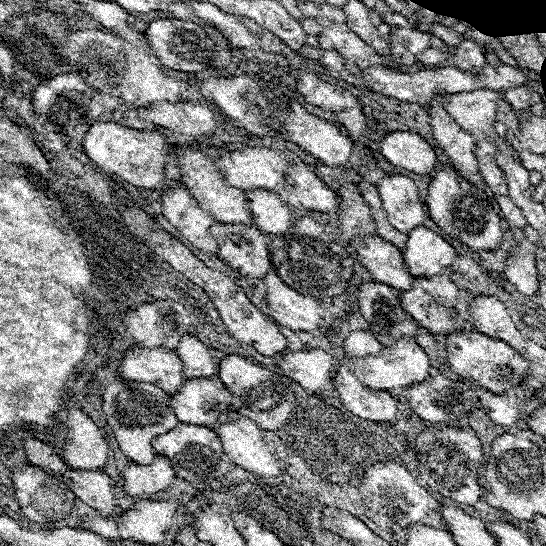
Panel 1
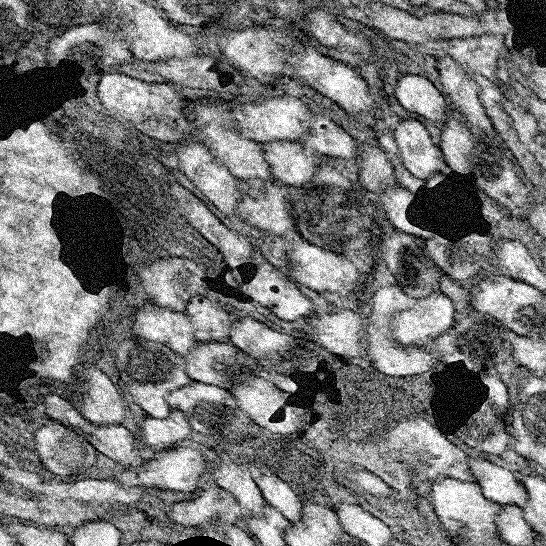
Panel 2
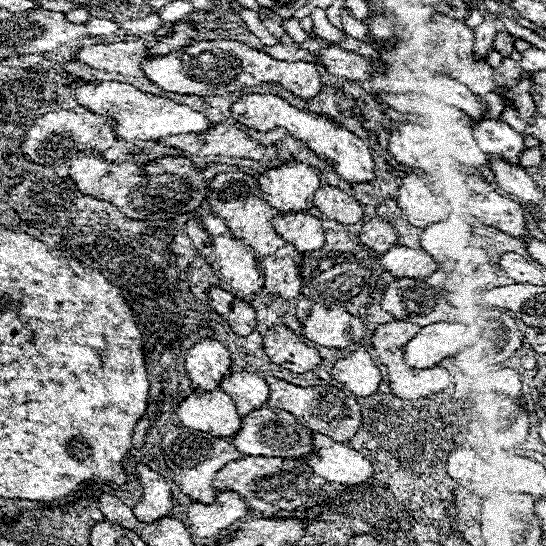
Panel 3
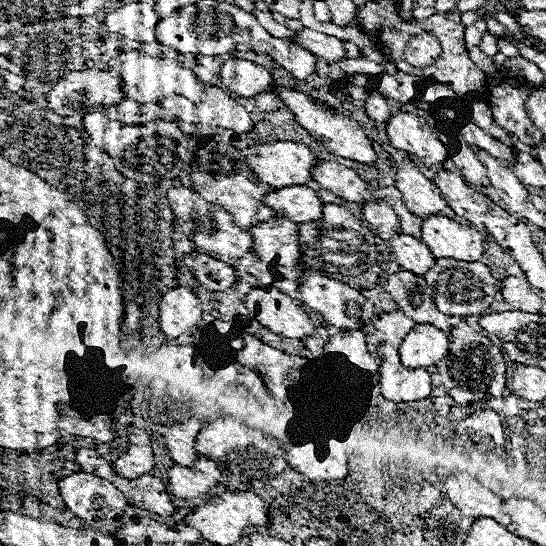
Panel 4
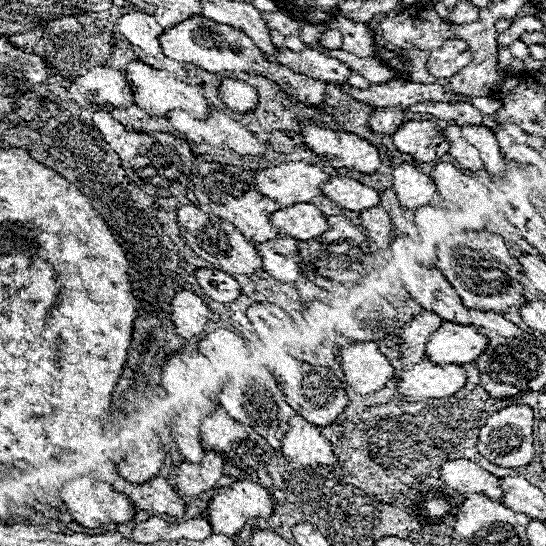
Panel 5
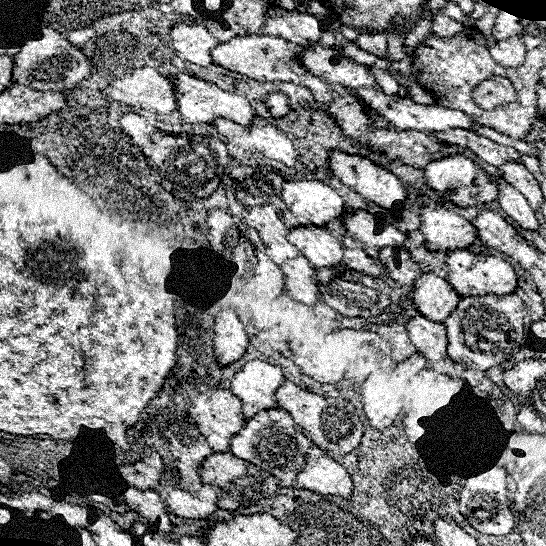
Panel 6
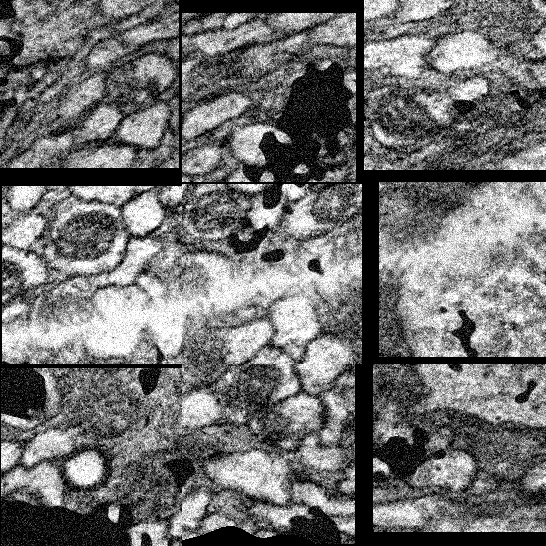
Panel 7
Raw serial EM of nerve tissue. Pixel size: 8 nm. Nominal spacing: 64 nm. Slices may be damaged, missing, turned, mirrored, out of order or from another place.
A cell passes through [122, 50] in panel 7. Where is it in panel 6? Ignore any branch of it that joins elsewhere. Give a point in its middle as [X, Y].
[515, 173]

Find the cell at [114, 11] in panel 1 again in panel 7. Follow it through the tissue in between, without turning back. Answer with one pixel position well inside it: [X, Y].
[422, 2]

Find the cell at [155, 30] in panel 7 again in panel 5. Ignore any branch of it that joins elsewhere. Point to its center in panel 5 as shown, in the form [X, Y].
[465, 114]

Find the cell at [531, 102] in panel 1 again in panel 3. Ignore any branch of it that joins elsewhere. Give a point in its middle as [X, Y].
[503, 43]

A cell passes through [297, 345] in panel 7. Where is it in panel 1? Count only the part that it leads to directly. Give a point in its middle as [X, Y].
[195, 357]

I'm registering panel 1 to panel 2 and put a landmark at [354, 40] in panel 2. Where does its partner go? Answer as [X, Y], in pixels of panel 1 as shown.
[340, 99]

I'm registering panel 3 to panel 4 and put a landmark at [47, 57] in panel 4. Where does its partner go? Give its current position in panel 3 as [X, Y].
[24, 94]

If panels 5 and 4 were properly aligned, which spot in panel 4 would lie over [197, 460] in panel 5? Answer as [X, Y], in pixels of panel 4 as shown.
[192, 465]

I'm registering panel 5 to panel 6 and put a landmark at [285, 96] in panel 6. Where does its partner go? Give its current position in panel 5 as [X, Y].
[243, 86]

